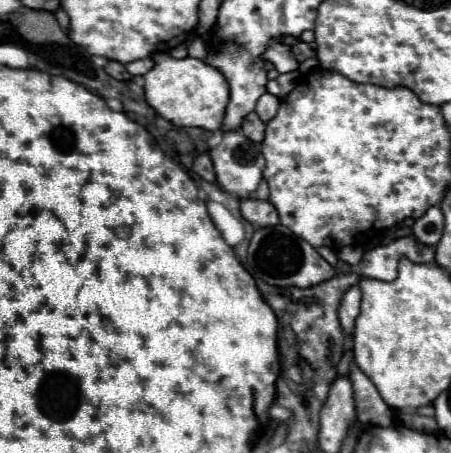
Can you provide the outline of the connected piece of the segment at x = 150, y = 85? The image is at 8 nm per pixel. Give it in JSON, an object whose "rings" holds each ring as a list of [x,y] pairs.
{"rings":[[[155,53],[155,67],[143,77],[147,103],[177,127],[201,127],[219,131],[229,103],[229,85],[223,73],[203,59],[175,59],[169,53]]]}

